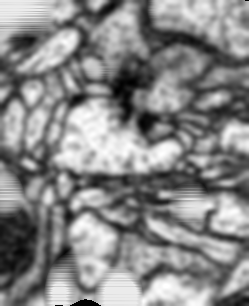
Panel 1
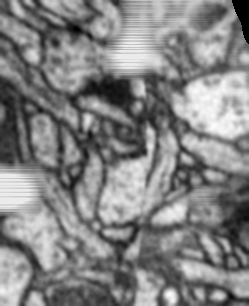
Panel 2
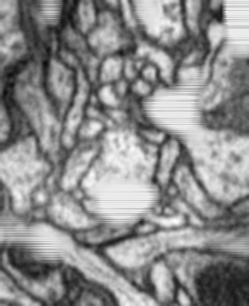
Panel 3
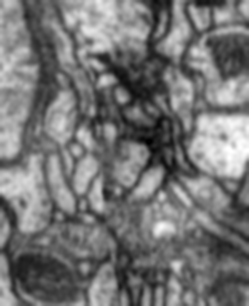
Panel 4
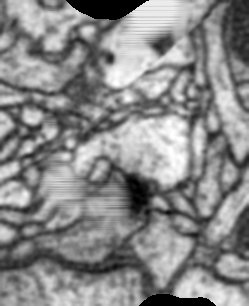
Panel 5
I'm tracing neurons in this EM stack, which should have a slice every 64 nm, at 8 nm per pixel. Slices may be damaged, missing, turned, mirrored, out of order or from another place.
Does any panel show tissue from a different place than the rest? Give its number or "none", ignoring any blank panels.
none

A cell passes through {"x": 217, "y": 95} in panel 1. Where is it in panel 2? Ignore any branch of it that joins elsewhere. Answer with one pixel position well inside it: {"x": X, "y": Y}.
{"x": 44, "y": 129}

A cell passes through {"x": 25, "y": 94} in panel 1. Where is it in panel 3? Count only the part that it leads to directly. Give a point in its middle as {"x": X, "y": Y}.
{"x": 121, "y": 227}

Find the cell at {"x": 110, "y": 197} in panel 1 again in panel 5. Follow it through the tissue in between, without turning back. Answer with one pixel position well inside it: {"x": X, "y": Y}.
{"x": 152, "y": 85}

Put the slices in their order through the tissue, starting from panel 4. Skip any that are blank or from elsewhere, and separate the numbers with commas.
4, 2, 3, 5, 1

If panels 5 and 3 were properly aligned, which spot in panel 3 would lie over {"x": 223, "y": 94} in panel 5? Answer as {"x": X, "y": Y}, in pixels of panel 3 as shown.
{"x": 165, "y": 241}

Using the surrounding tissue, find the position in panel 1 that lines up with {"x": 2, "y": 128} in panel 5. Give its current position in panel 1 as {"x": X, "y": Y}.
{"x": 234, "y": 216}

